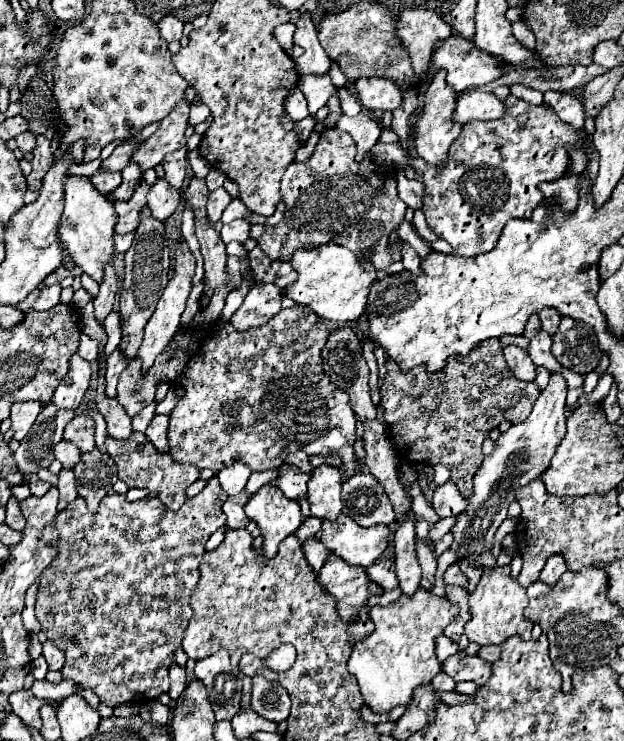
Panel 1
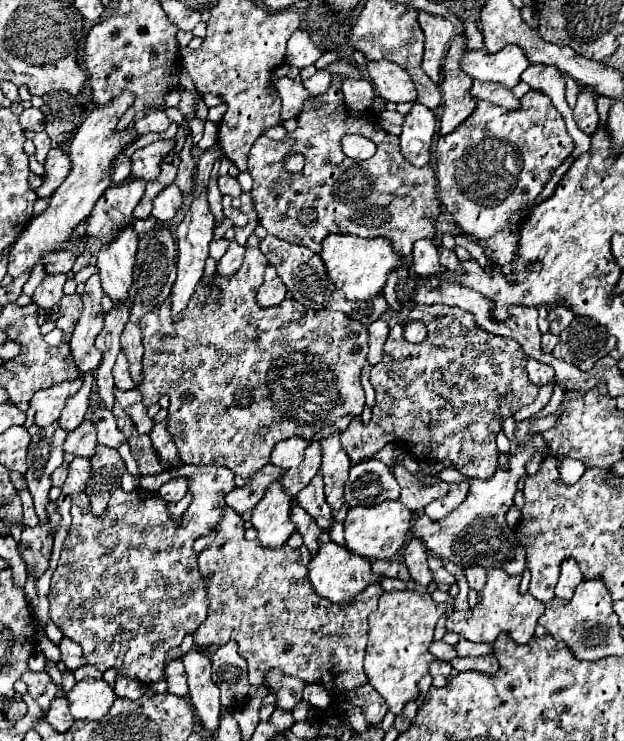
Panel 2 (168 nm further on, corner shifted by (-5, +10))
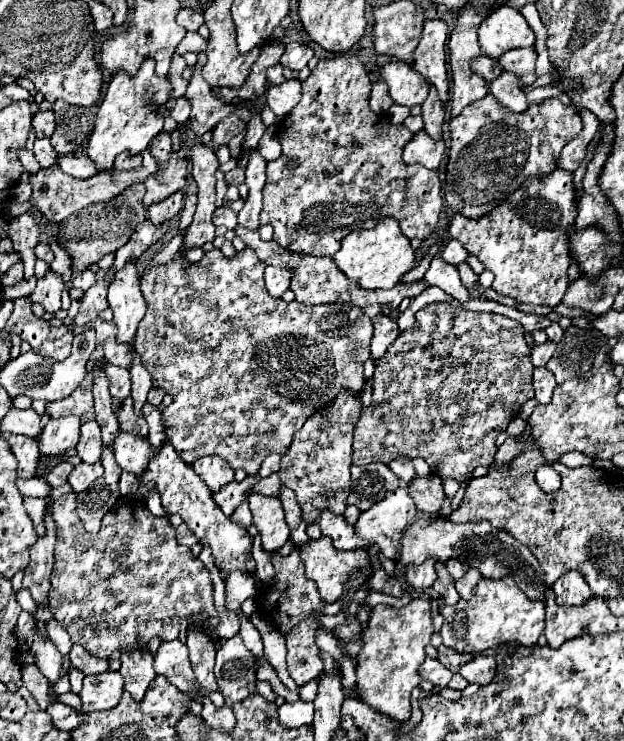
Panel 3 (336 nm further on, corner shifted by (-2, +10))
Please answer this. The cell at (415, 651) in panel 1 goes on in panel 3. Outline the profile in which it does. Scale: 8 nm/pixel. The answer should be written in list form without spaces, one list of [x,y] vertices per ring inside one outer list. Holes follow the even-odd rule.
[[[425,598],[411,600],[397,612],[393,606],[375,606],[369,612],[369,622],[363,632],[363,646],[357,656],[357,688],[359,698],[395,722],[407,722],[411,718],[411,692],[421,682],[417,668],[425,660],[425,646],[433,634],[431,604]]]

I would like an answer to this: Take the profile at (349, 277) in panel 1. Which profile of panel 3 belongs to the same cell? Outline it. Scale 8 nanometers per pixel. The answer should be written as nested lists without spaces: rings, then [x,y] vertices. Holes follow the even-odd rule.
[[[383,218],[371,230],[355,230],[343,242],[341,250],[333,256],[337,268],[347,274],[347,278],[359,280],[359,286],[365,290],[389,290],[399,278],[415,266],[415,250],[409,244],[409,238],[403,236],[399,222],[395,218]]]

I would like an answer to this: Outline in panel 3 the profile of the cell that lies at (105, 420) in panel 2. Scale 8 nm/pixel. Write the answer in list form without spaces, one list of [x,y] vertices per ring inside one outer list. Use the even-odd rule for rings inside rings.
[[[119,432],[119,436],[115,438],[115,444],[113,444],[113,452],[115,452],[117,464],[123,470],[139,476],[149,468],[149,460],[155,456],[157,450],[153,446],[149,446],[145,436]]]

